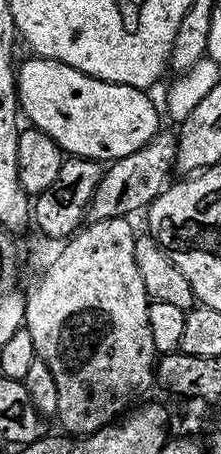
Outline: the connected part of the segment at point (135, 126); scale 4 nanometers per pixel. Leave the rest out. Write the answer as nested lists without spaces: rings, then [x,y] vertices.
[[[30,58],[16,73],[25,119],[27,116],[33,127],[51,136],[71,157],[99,162],[123,160],[154,143],[160,135],[158,108],[141,88],[97,80],[67,64],[41,58]]]

